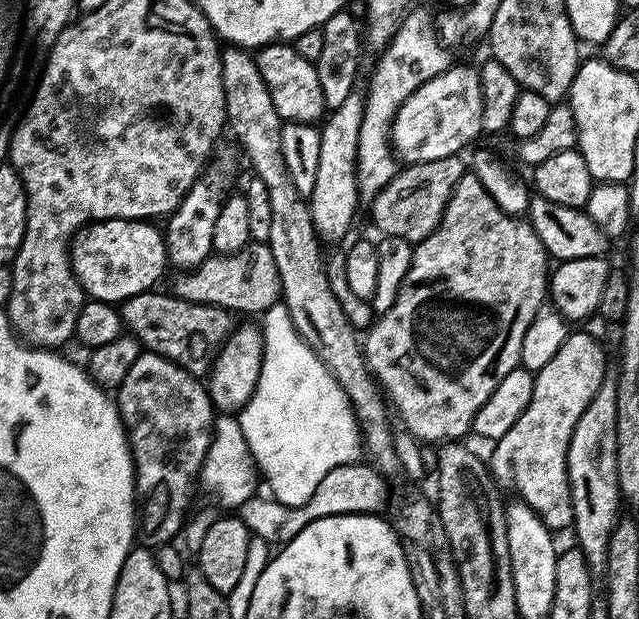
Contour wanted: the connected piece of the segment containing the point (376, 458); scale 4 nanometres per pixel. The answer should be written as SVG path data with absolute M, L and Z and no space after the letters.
M236 46L226 47L221 53L221 77L228 131L233 131L232 139L241 145L248 167L249 164L253 167L252 175L267 186L267 199L271 202L271 234L267 243L279 270L281 300L291 314L297 333L329 367L339 386L343 386L353 413L357 415L363 448L370 456L368 459L382 474L398 471L397 452L393 449L395 436L389 433L389 420L385 417L386 401L369 371L369 365L365 363L358 329L347 322L347 316L339 306L339 298L331 294L325 273L326 257L321 252L323 246L313 225L309 201L295 190L295 184L287 174L287 162L283 162L283 121L271 102L267 82L263 82L263 74L259 74L256 59L246 49Z

